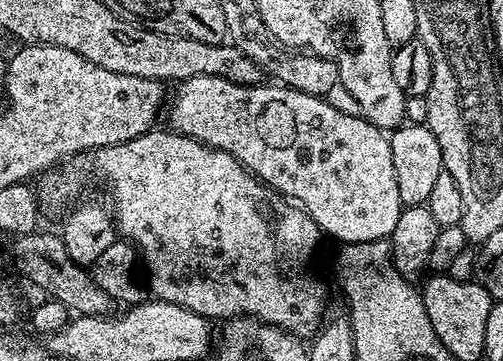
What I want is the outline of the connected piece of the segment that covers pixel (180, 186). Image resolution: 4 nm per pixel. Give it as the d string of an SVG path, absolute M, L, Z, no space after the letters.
M152 128L146 134L137 136L128 142L118 142L115 146L105 146L102 150L90 155L95 170L107 181L111 189L113 205L113 221L118 233L126 241L134 244L145 267L145 282L156 299L169 304L177 304L181 308L189 308L189 312L197 312L208 320L226 320L229 318L256 318L258 322L268 322L282 330L288 330L300 340L310 339L319 333L324 325L323 313L327 310L327 290L311 275L311 261L315 258L315 249L319 246L321 231L318 224L303 211L302 206L278 194L272 186L266 186L260 178L255 177L239 163L229 152L221 152L204 142L193 140L184 134L177 134L170 128Z

